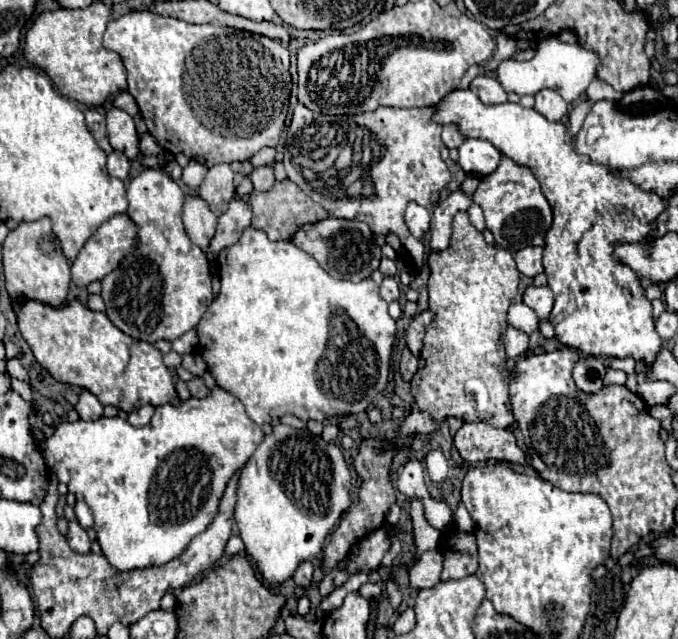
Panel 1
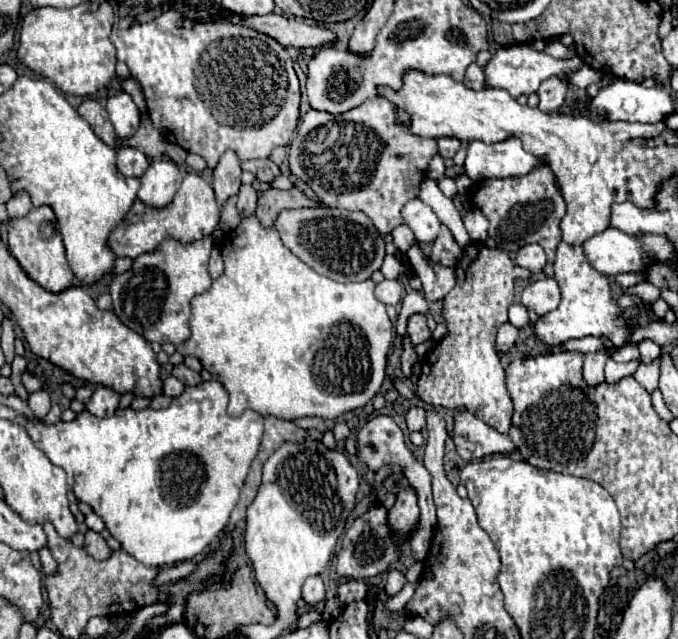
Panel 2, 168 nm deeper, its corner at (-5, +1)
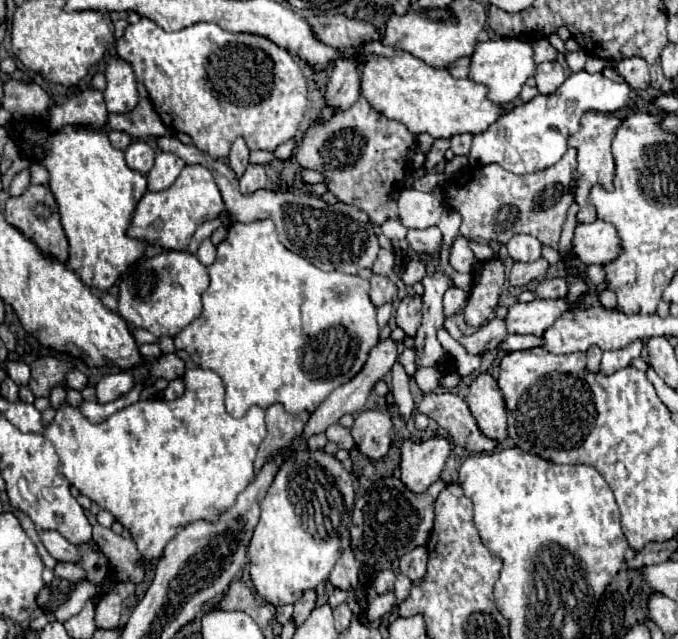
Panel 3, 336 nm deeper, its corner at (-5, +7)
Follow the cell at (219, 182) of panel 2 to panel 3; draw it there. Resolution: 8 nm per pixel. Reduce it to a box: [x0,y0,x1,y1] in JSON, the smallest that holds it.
[229,138,249,176]

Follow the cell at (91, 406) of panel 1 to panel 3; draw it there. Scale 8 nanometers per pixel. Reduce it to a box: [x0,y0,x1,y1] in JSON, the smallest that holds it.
[97,372,135,404]

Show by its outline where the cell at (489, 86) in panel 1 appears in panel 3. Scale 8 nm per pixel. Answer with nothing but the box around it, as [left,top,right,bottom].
[445,58,469,78]

